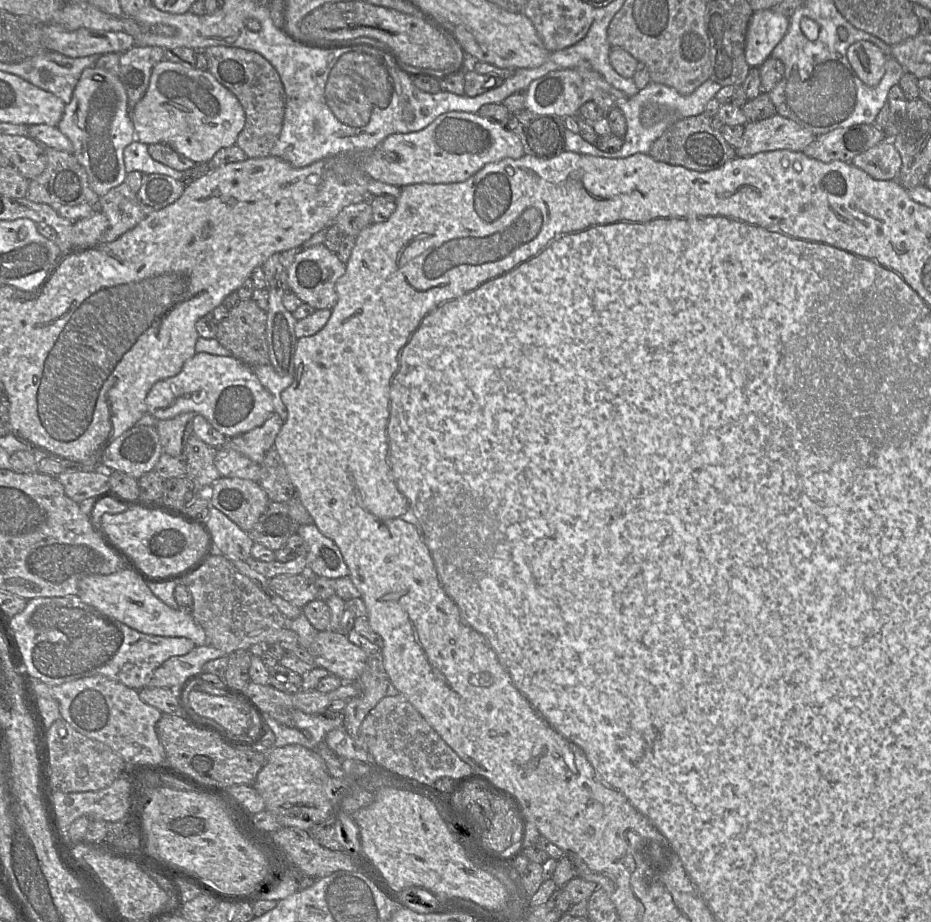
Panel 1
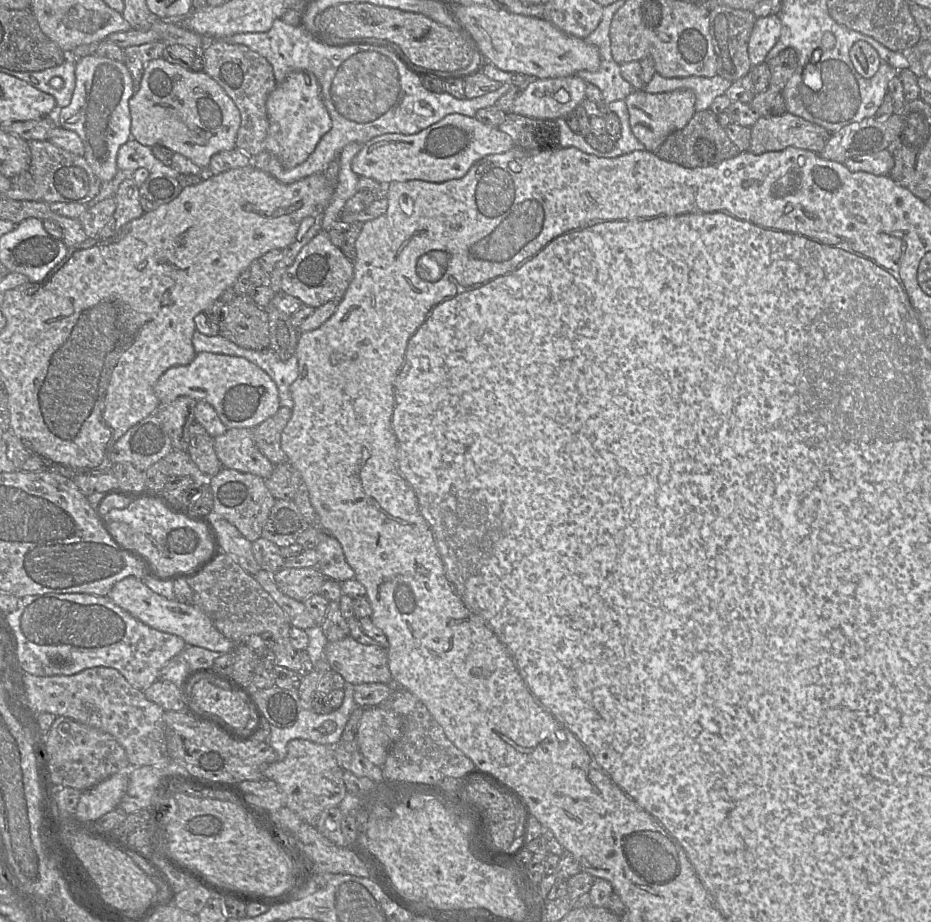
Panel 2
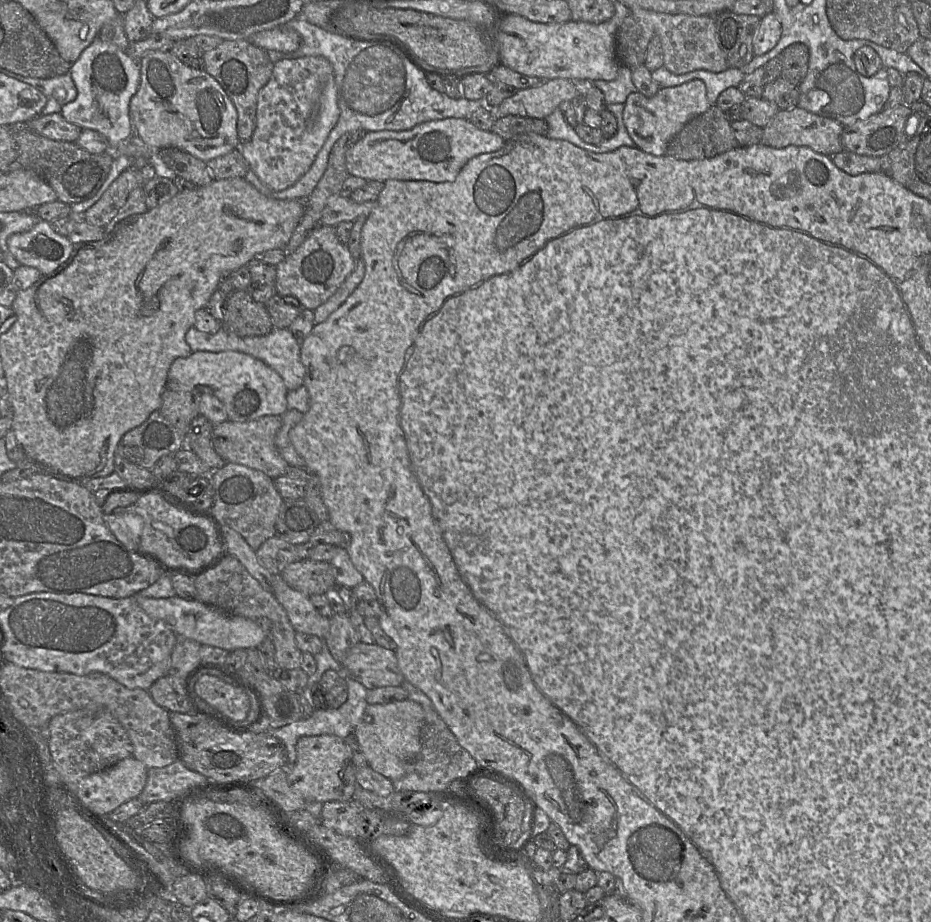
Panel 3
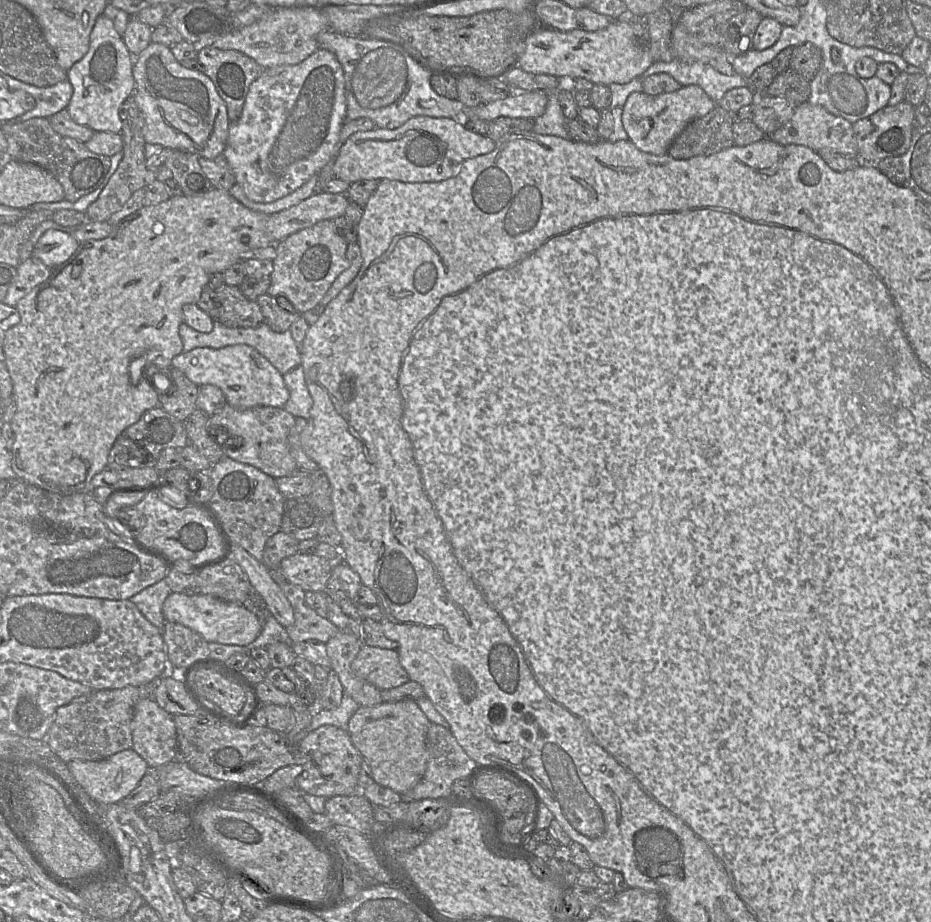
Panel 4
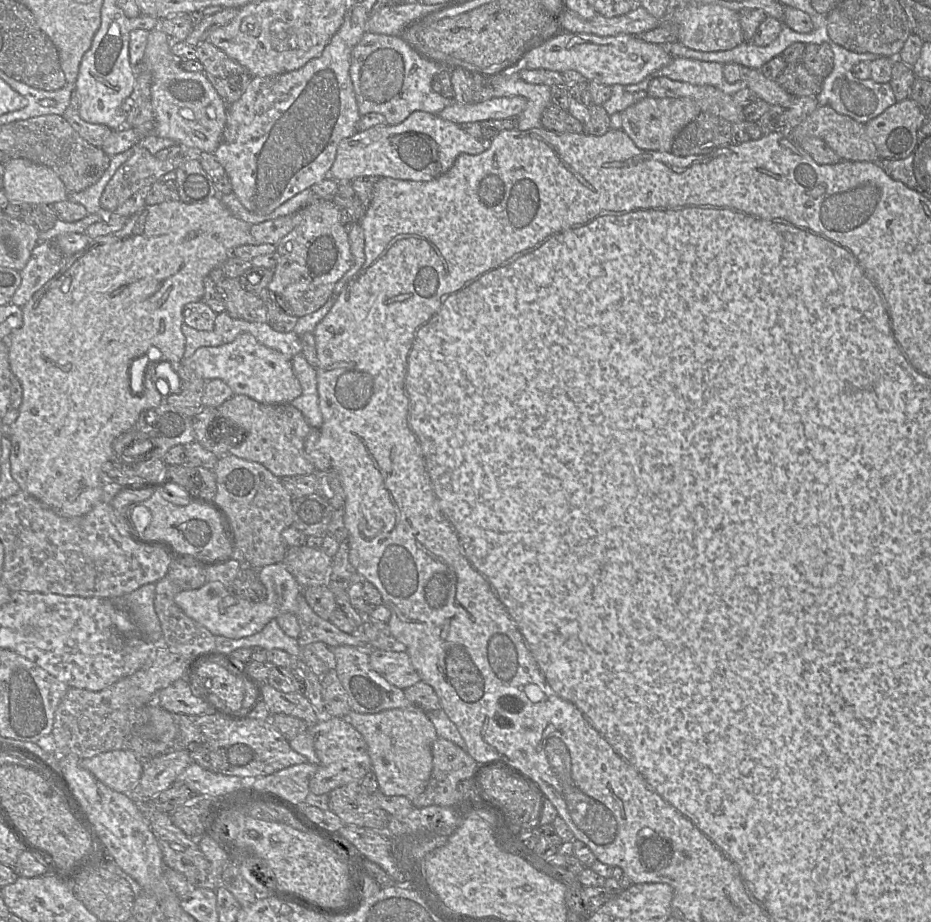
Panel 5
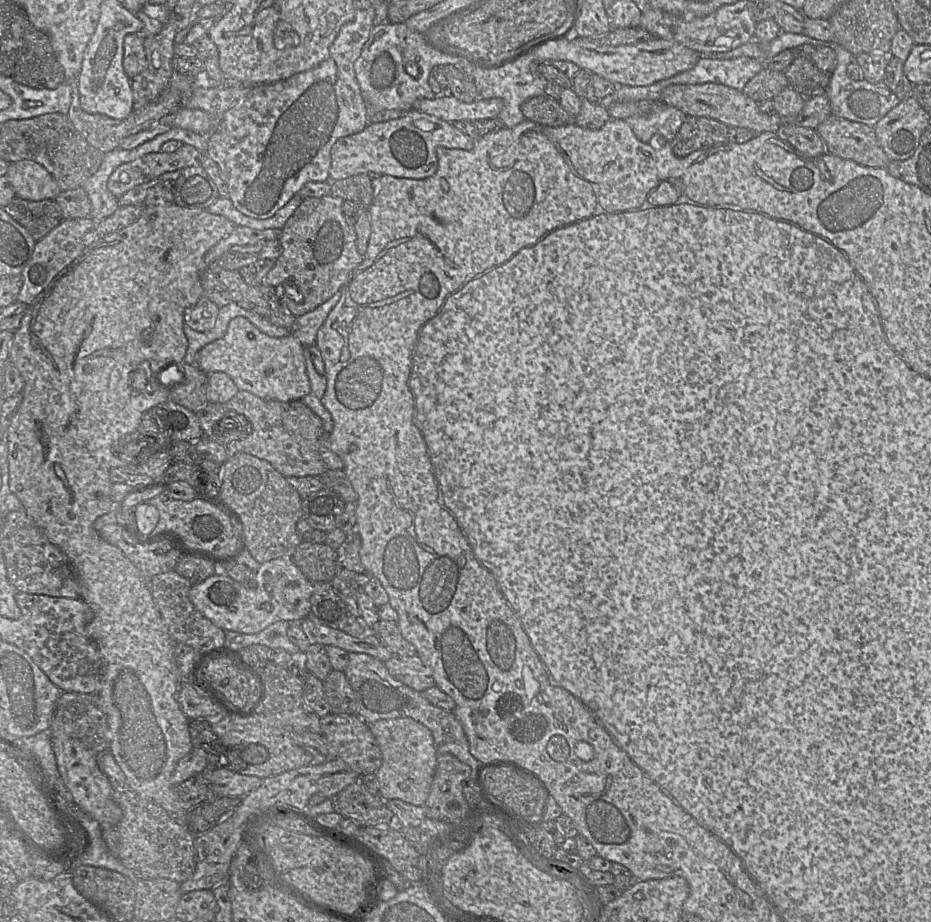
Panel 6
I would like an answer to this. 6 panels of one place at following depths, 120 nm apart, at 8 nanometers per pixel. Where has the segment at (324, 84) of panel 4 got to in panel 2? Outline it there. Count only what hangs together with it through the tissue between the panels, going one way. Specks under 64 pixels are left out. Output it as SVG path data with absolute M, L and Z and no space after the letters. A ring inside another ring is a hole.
M297 71L289 74L269 94L266 110L269 129L264 150L274 154L284 169L292 169L303 163L332 127L331 117L321 98L320 84L310 72Z

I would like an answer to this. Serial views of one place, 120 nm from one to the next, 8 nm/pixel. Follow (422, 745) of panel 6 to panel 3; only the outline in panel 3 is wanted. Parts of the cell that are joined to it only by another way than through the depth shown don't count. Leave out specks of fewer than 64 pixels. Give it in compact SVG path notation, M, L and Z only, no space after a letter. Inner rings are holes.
M410 699L385 704L368 704L354 730L368 765L390 780L402 778L421 751L423 707Z

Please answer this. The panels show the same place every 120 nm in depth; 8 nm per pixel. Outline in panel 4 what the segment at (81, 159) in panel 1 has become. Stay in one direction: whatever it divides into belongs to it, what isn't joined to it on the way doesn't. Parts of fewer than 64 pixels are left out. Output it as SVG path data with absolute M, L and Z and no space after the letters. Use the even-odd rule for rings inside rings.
M104 14L100 15L90 33L88 52L68 70L67 78L73 86L73 95L67 110L72 120L93 131L121 134L119 110L135 91L134 60L113 22Z

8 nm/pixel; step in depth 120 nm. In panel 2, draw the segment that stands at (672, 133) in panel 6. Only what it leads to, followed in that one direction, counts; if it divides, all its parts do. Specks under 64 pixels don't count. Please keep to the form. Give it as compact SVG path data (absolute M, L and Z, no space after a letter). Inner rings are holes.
M691 89L663 93L634 90L625 99L633 135L644 145L645 150L654 153L671 133L687 125L696 112L695 101L695 93Z

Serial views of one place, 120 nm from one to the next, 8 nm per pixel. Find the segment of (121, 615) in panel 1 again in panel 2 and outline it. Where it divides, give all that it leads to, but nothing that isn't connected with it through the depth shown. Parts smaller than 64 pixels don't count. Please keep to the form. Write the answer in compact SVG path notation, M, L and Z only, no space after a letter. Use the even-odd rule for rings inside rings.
M130 576L117 582L107 596L137 620L158 631L179 636L187 646L202 647L221 654L229 653L235 648L234 643L222 635L196 605L184 604L176 599L169 600L153 592L135 577Z

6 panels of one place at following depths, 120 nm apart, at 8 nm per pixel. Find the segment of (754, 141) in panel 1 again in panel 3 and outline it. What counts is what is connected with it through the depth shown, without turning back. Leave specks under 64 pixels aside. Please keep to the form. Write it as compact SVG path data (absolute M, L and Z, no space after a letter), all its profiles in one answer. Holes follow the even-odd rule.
M796 106L778 111L763 128L763 137L760 144L772 148L785 148L788 146L807 147L816 153L831 157L843 150L841 144L843 130L844 126L839 122Z

